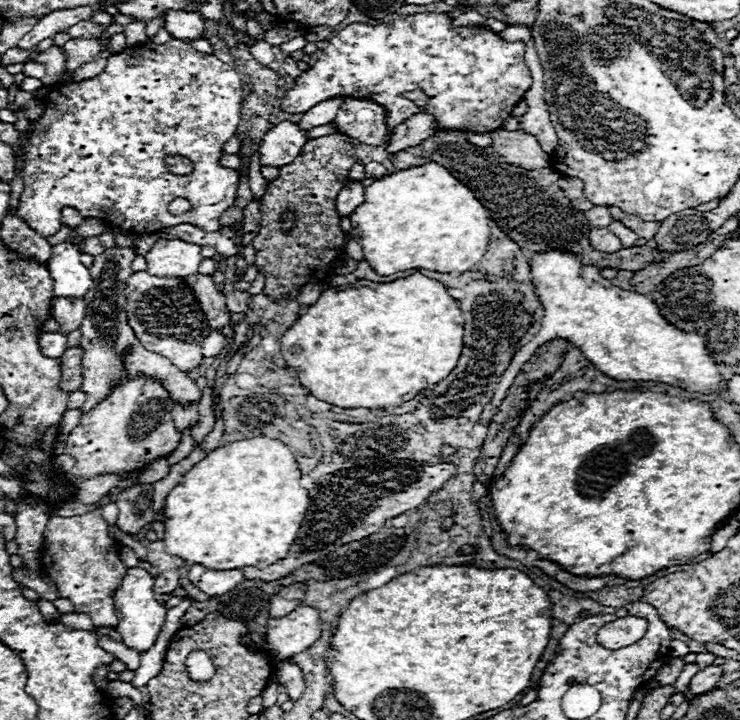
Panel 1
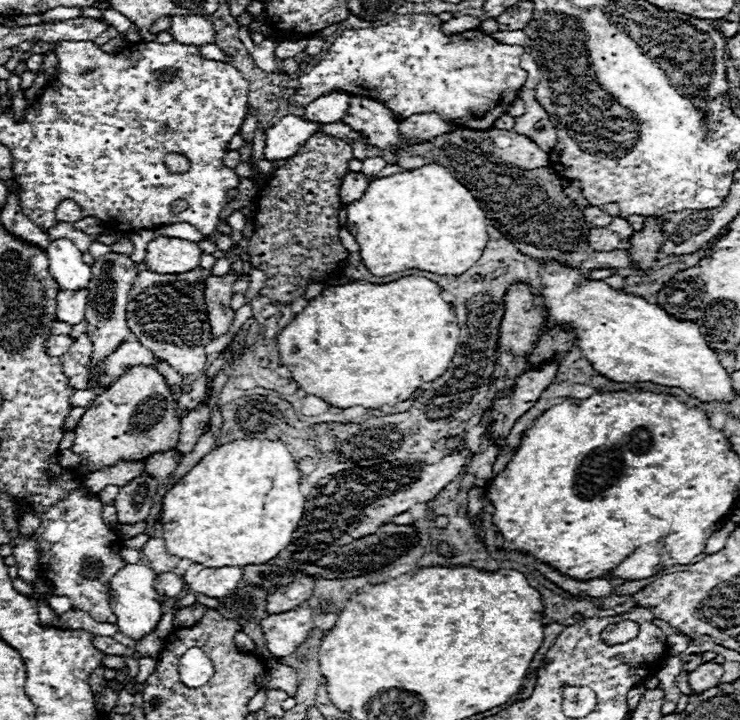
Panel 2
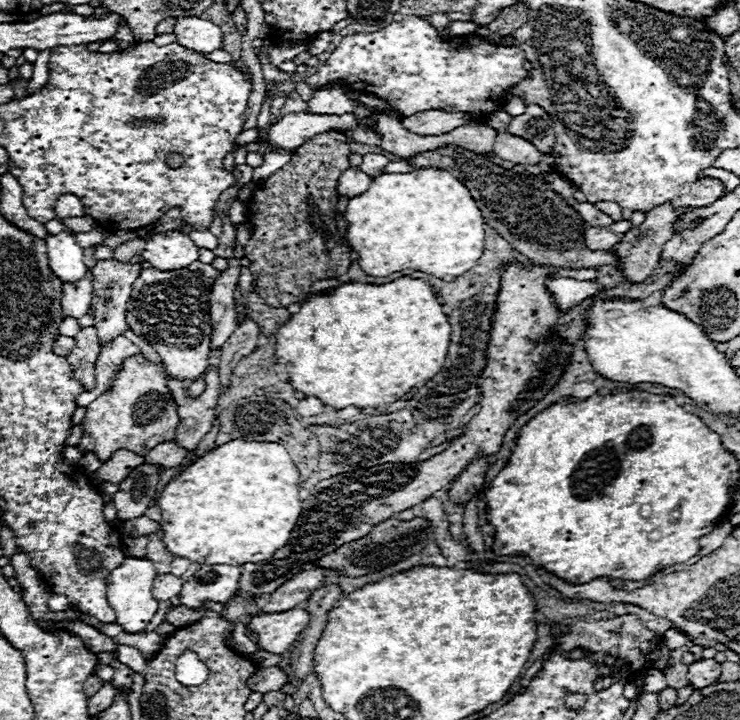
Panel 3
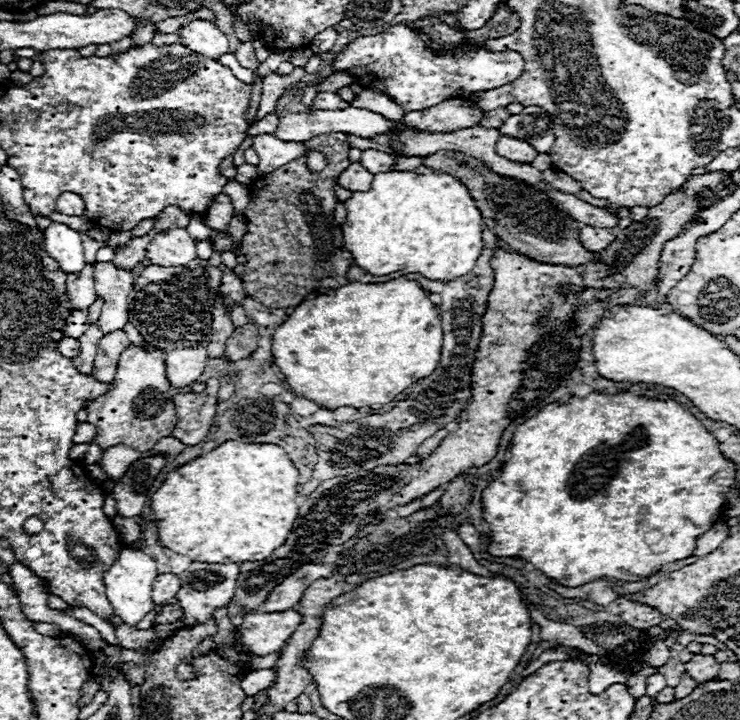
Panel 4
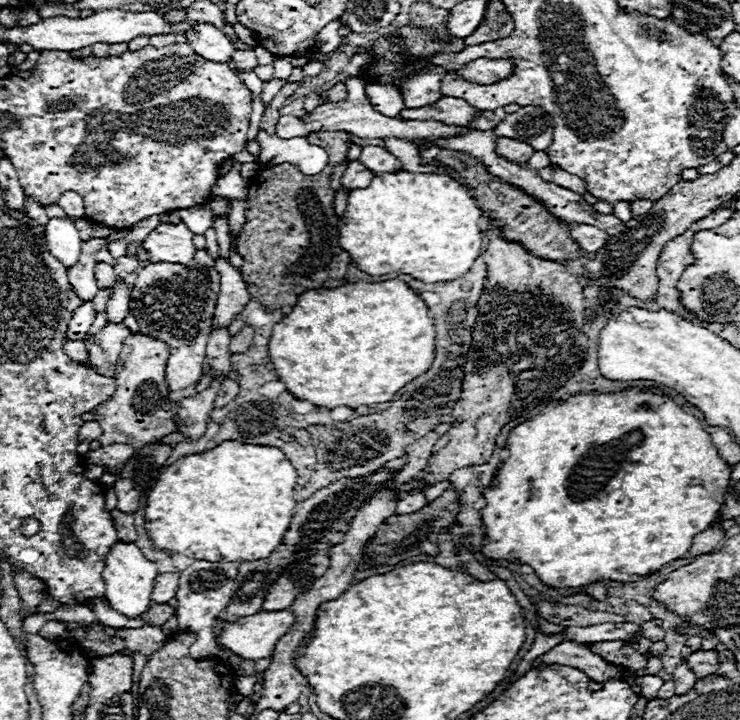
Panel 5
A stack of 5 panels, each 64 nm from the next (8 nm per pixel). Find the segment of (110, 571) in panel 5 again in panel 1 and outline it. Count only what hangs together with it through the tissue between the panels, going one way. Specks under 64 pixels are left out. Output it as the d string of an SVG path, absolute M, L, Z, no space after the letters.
M134 566L128 568L126 576L122 578L122 584L118 586L118 592L114 592L114 608L118 616L118 632L124 638L124 644L130 648L136 648L138 652L146 652L154 646L154 640L164 624L166 608L154 600L154 576L150 576L144 568Z

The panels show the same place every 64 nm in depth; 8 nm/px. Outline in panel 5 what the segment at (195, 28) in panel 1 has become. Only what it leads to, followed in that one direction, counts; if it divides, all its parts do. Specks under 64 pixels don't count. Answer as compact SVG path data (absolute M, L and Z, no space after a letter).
M194 24L194 28L186 32L186 42L198 52L198 56L220 64L230 60L236 52L232 40L212 24Z

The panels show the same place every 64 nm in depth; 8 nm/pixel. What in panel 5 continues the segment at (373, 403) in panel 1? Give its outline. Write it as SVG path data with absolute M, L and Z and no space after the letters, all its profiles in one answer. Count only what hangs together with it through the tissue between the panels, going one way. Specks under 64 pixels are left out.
M402 280L320 288L318 292L304 292L292 312L274 324L268 340L268 358L286 390L314 406L332 410L336 406L358 408L390 402L402 386L430 368L434 360L434 320L428 316L420 296Z

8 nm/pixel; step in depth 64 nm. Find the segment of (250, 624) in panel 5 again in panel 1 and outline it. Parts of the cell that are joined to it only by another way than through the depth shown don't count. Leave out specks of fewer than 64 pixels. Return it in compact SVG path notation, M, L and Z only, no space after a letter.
M298 606L282 618L270 618L268 652L276 660L292 658L320 638L320 614L312 606Z

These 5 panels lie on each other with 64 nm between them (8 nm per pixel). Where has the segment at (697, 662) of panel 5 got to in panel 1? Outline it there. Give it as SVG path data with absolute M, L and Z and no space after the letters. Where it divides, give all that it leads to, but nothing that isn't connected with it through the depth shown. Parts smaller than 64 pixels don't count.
M706 666L702 670L698 670L692 680L690 680L690 692L692 694L704 694L708 690L714 690L718 680L722 678L722 668L720 666Z

